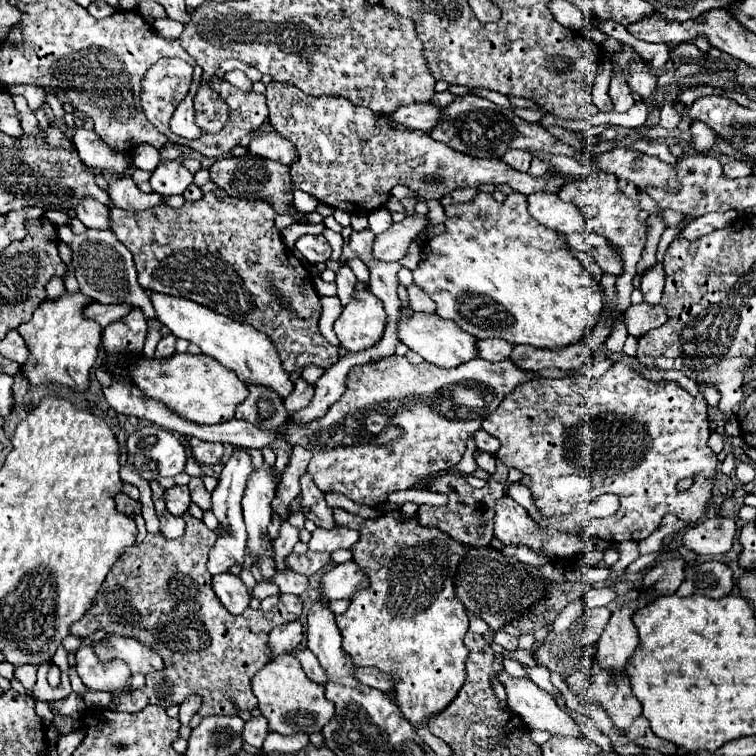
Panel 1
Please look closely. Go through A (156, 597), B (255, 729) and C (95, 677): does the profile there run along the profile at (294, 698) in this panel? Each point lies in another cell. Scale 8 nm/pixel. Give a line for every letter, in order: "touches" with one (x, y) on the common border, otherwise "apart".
A: touches (250, 682)
B: touches (266, 721)
C: apart

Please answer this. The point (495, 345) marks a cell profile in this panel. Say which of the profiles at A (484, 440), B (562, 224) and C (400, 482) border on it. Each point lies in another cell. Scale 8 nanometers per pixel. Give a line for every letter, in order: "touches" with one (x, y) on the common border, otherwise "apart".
A: apart
B: apart
C: touches (492, 360)

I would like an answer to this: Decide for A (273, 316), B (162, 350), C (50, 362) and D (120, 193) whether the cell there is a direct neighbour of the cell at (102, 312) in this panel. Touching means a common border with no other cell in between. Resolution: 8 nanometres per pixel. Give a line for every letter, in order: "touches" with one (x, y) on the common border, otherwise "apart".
A: apart
B: apart
C: touches (90, 318)
D: apart

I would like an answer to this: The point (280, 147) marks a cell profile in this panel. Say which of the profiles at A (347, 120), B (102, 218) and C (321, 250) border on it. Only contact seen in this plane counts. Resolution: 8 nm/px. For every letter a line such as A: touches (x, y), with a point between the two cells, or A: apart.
A: touches (290, 141)
B: apart
C: apart

